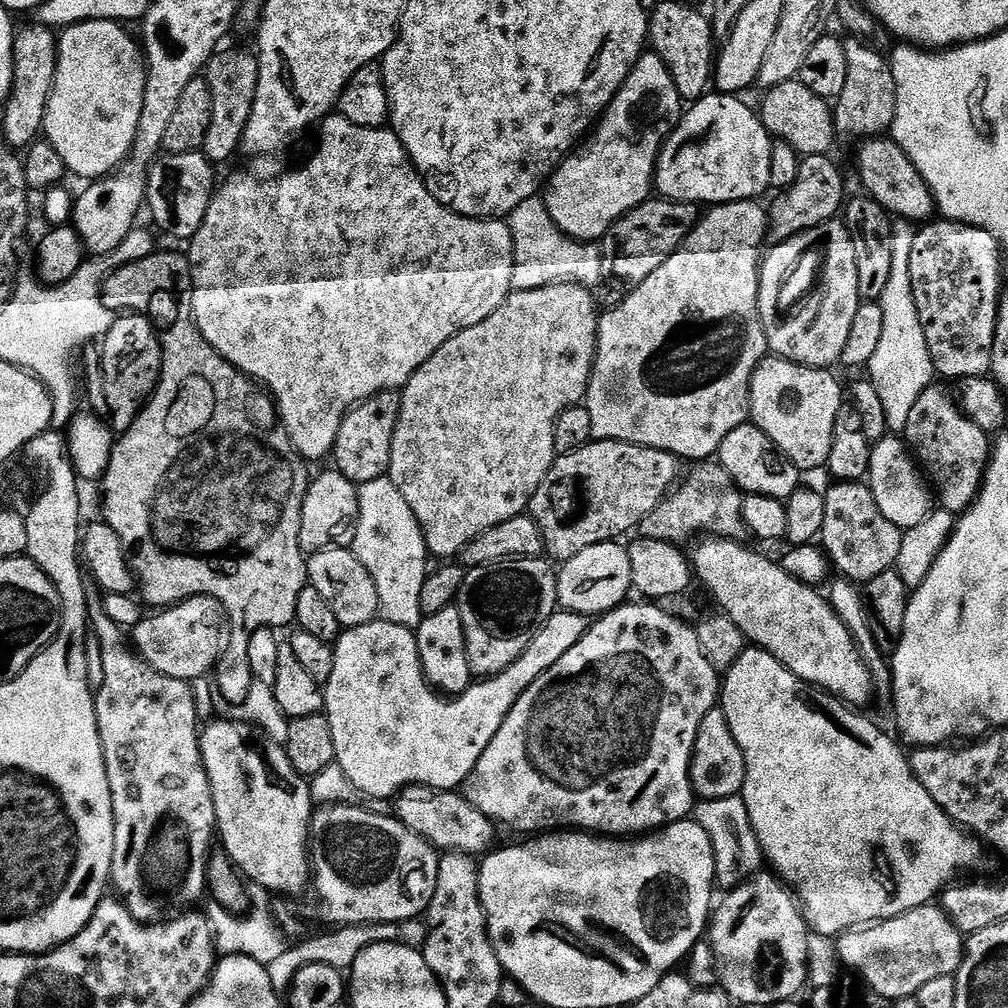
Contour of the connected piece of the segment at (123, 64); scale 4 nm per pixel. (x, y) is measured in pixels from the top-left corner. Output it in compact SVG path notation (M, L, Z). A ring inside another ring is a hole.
M83 20L63 29L58 36L56 77L42 132L69 173L73 177L81 176L84 182L99 180L114 171L128 157L138 134L138 118L142 118L142 98L146 94L148 70L141 45L137 41L135 44L124 28L127 27L115 20Z

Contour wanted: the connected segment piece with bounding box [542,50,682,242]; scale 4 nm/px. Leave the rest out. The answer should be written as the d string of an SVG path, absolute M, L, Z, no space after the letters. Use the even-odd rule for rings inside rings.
M645 51L630 70L626 82L622 82L616 97L609 102L607 110L600 117L591 135L579 147L569 152L568 157L548 177L542 199L544 205L548 207L550 218L554 218L556 225L567 236L572 236L576 240L603 241L609 230L627 212L633 212L639 204L645 204L653 195L656 163L660 151L668 141L669 134L680 123L681 115L682 101L678 94L678 86L674 86L674 78L670 76L666 62L657 52Z

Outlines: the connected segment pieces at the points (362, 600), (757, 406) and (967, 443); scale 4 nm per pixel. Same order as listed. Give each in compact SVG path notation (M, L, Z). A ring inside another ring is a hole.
M331 548L311 553L306 560L308 566L308 584L334 610L341 629L357 628L369 624L380 615L378 606L378 589L374 587L374 578L370 578L370 570L358 562L351 548Z
M767 355L754 370L748 386L751 423L761 428L794 466L823 469L834 442L834 422L846 396L831 371L807 368L781 356Z
M944 388L923 390L914 406L906 409L910 419L902 433L915 461L934 489L935 499L948 512L959 514L971 506L980 492L984 471L988 469L990 436L975 424L960 407L957 397Z

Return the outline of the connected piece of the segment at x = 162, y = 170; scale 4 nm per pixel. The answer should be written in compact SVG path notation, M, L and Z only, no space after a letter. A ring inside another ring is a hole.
M203 151L186 154L164 154L148 169L147 207L152 207L152 220L168 236L176 240L191 241L206 218L218 179L214 165L204 157Z

